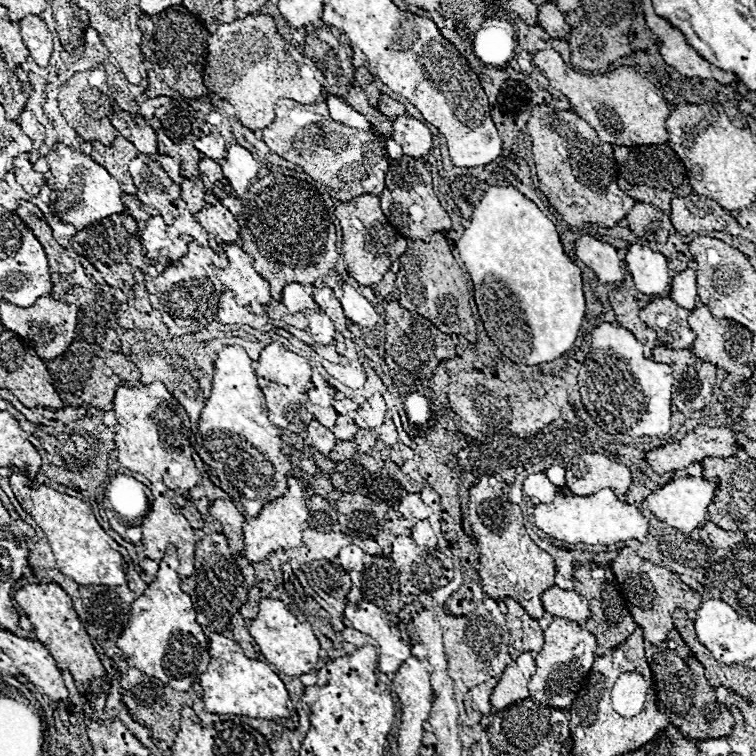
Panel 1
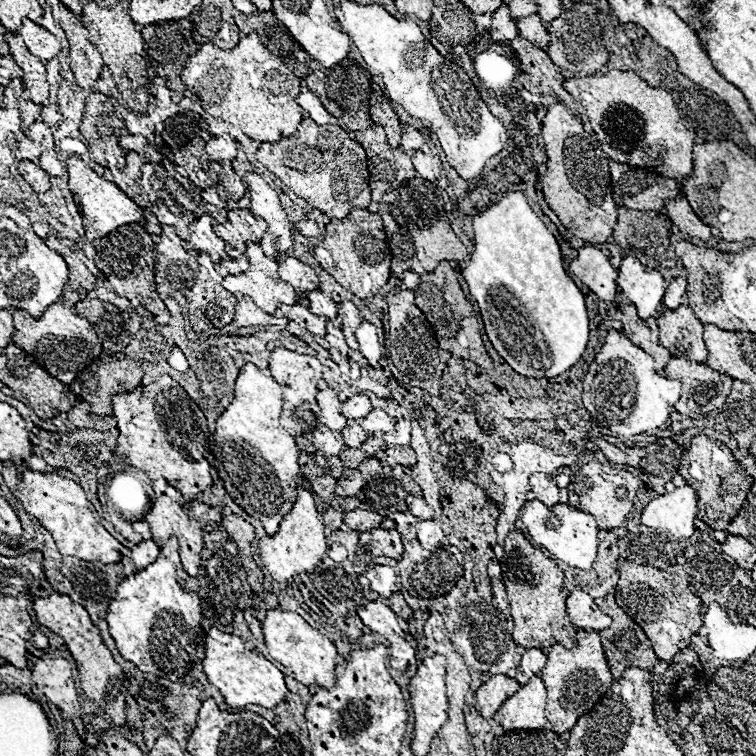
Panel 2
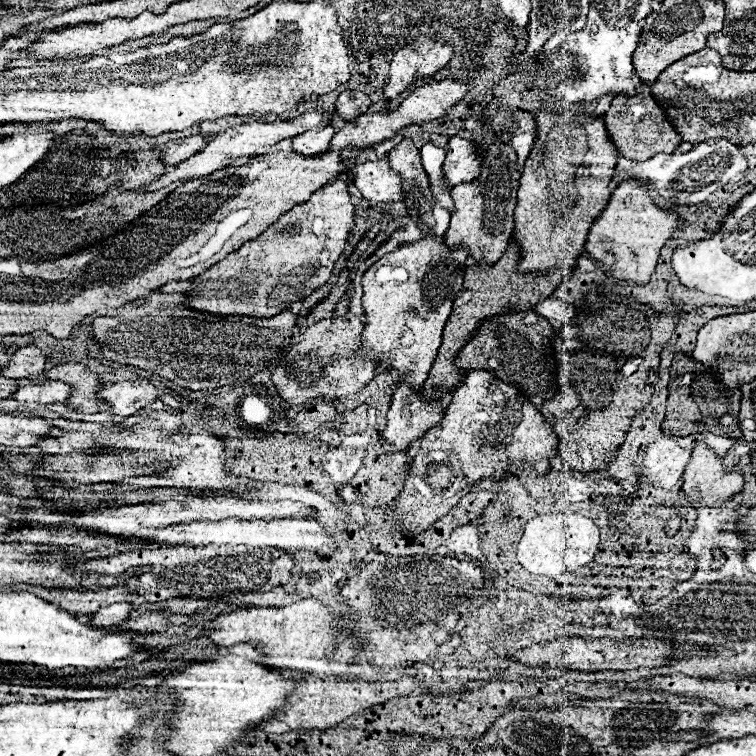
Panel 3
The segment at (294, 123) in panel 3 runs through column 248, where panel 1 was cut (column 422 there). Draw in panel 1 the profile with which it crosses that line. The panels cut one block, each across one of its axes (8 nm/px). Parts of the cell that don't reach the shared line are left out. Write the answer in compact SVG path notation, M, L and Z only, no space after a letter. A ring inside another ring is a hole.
M404 114L400 118L394 118L392 128L394 128L392 138L402 146L404 154L410 154L414 158L422 158L432 150L430 130L414 116Z

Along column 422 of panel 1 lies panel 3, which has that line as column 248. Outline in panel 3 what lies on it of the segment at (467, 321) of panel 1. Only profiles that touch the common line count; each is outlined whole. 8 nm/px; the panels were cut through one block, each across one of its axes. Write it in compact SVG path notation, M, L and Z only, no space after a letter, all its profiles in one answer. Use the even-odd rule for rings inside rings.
M338 178L336 182L316 190L312 198L304 204L296 204L288 214L280 216L274 224L270 224L256 240L246 242L236 252L228 254L222 262L210 266L206 272L192 280L192 288L184 292L188 296L186 306L190 310L202 310L218 316L252 316L252 318L272 318L284 312L290 304L304 300L314 290L326 284L334 262L344 250L346 236L354 226L354 206L352 196L348 192L350 180Z

